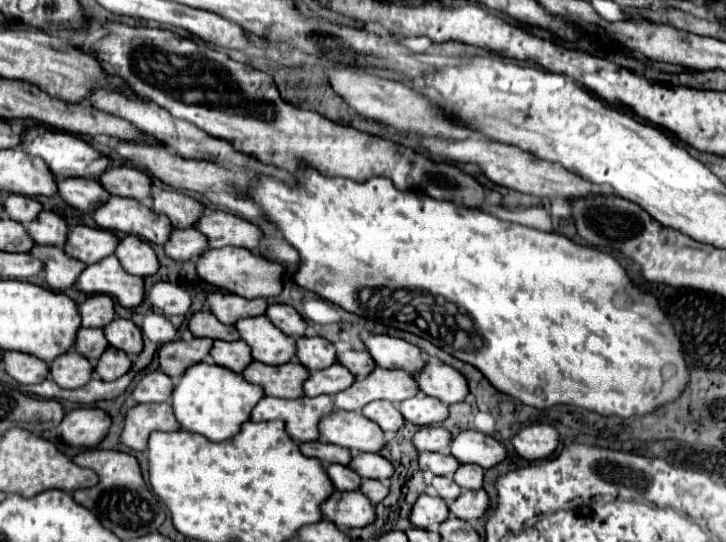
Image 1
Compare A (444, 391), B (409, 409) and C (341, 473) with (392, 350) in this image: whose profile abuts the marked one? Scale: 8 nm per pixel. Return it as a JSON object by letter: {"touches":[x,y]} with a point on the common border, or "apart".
{"A":{"touches":[420,367]},"B":"apart","C":"apart"}

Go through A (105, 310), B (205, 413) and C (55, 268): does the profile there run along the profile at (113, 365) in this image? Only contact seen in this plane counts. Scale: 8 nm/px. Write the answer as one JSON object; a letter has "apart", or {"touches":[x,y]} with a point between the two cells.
{"A":"apart","B":"apart","C":"apart"}

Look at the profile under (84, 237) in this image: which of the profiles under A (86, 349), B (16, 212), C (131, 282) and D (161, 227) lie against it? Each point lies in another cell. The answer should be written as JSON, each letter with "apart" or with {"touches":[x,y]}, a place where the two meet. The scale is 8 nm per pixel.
{"A":"apart","B":"apart","C":{"touches":[99,260]},"D":{"touches":[108,230]}}

